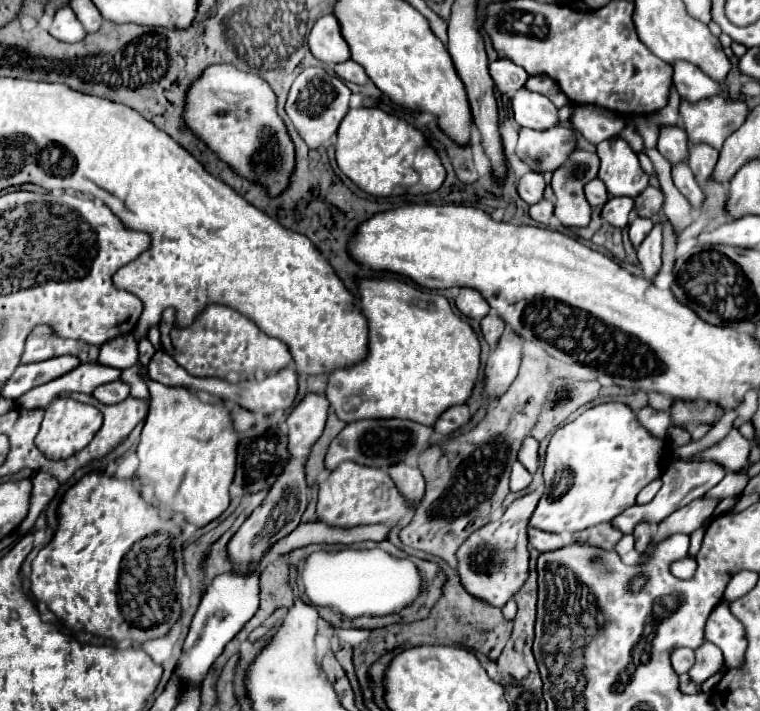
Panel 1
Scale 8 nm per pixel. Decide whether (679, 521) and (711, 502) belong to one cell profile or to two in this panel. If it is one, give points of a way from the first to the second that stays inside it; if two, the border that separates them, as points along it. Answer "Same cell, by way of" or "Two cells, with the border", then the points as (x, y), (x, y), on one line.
Same cell, by way of (695, 512)

